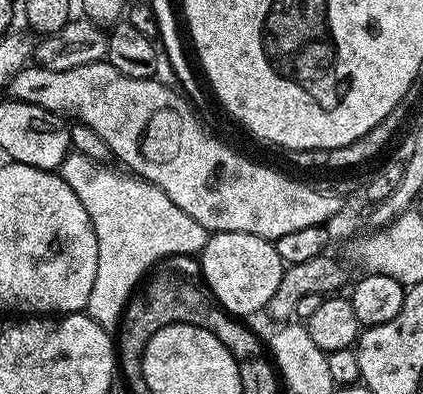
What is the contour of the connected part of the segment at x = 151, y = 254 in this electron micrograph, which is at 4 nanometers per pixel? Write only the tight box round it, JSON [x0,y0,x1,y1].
[59,153,207,333]

